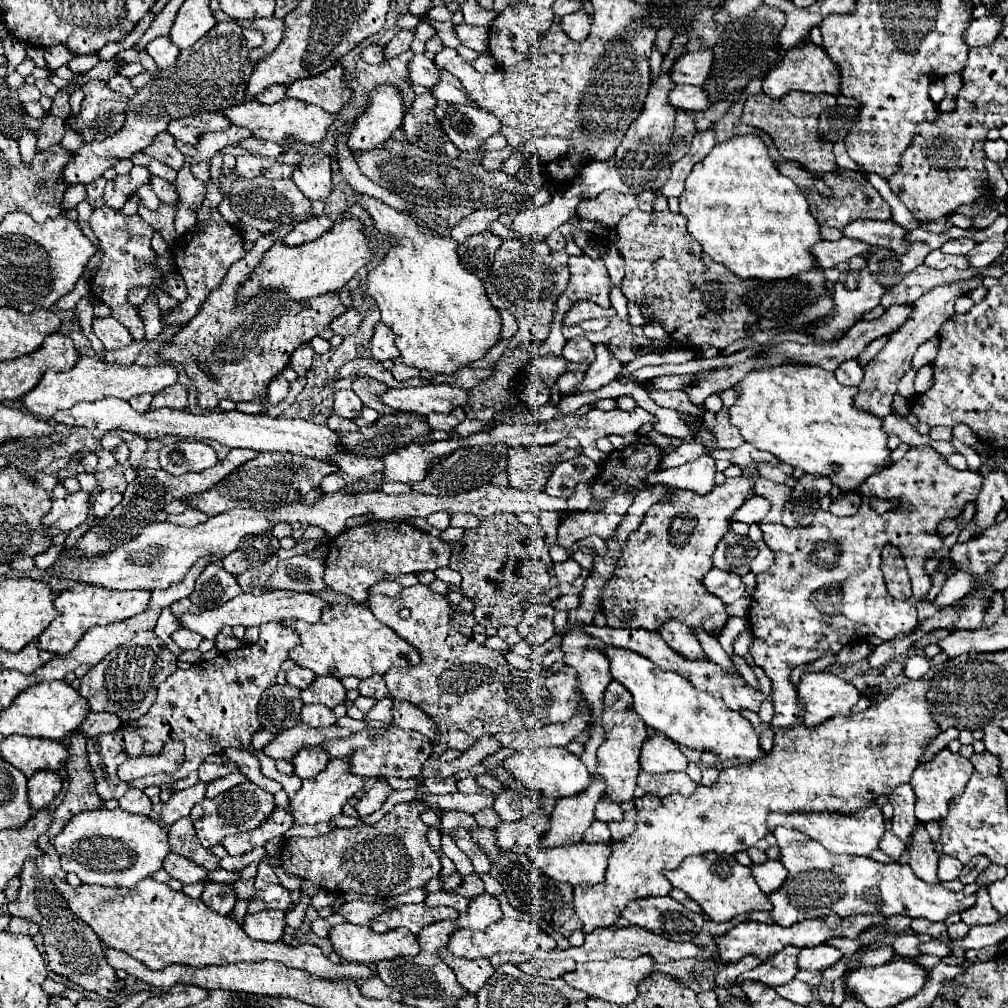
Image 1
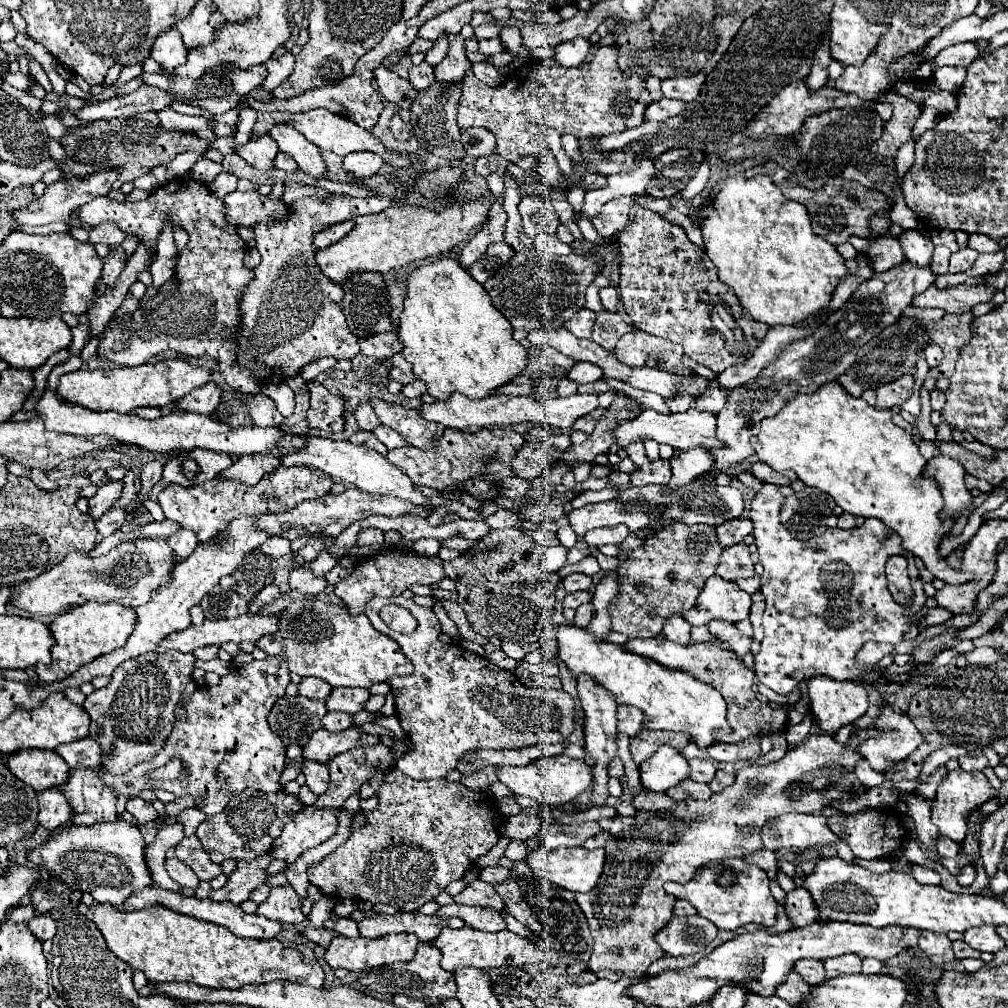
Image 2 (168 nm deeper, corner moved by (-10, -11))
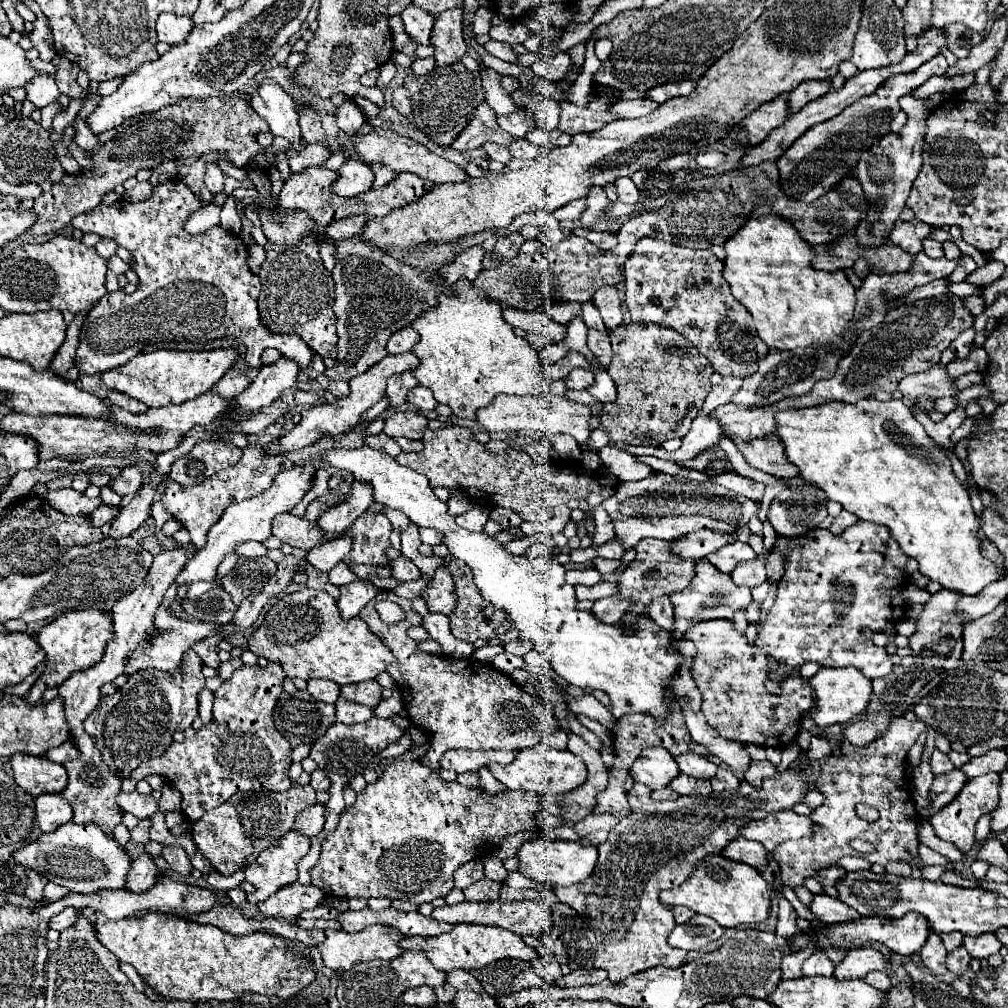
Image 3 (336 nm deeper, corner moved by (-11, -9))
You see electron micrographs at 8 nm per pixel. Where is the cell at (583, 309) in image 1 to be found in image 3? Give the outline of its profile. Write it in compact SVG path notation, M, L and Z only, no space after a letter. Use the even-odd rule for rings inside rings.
M568 301L568 303L556 303L556 305L546 305L546 313L556 321L556 323L568 323L574 315L580 315L580 303Z

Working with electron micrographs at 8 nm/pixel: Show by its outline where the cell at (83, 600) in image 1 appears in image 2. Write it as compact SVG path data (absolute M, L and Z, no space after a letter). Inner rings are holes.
M87 601L85 605L77 605L77 609L69 609L61 613L49 629L53 631L55 645L51 647L51 663L49 665L37 665L37 679L41 683L53 683L69 677L75 673L83 663L93 661L99 655L111 653L117 647L123 647L127 637L133 633L137 623L137 613L135 609L117 605L117 603L97 603L97 601Z

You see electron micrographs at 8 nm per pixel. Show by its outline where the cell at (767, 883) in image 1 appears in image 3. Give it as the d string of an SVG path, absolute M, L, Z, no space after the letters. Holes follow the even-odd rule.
M814 895L814 901L810 903L810 911L820 919L822 923L846 923L848 919L858 919L858 911L844 905L842 901L828 897L828 895Z

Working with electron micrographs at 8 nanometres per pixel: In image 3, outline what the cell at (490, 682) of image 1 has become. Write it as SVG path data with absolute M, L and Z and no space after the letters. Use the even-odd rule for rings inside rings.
M380 591L358 617L394 653L396 663L386 671L392 675L398 691L402 693L410 723L432 737L426 757L420 759L422 765L438 769L438 761L450 749L520 751L538 745L546 735L558 729L558 721L554 719L550 707L534 705L532 695L522 691L508 675L500 673L492 665L476 659L456 659L420 651L416 641L412 641L406 631L420 625L422 617L412 611L408 599L398 597L394 591ZM384 599L396 601L406 613L400 623L388 625L378 617L374 605Z

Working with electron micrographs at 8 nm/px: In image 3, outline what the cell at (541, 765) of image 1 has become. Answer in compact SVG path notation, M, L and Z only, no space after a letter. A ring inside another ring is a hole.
M538 743L536 747L518 751L514 761L508 763L508 765L490 763L488 769L508 789L530 791L530 793L540 793L540 795L566 793L566 791L572 791L574 787L580 787L586 781L586 765L576 755L572 755L566 749L564 751L554 749L554 747L546 745L546 743Z

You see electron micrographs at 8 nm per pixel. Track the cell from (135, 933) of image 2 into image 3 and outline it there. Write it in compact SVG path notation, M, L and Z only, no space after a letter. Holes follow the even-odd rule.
M100 913L96 919L96 933L98 941L104 947L108 947L120 961L130 963L140 973L140 977L168 1001L234 1001L240 999L242 993L258 993L286 1001L304 987L308 987L316 977L314 959L310 955L308 945L302 945L298 941L286 941L270 933L250 933L238 937L224 933L214 925L196 925L168 913L148 913L142 919L126 917L118 921L110 921Z

